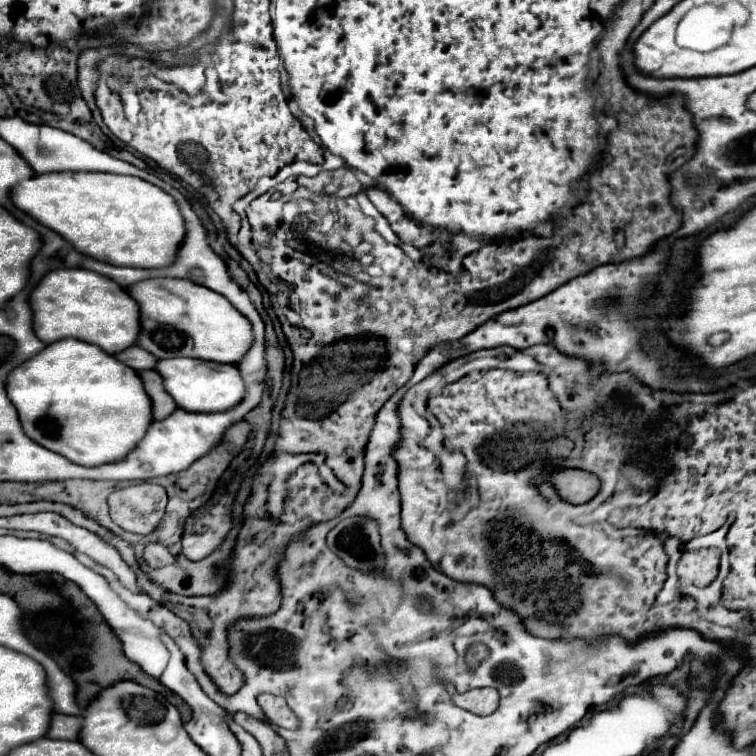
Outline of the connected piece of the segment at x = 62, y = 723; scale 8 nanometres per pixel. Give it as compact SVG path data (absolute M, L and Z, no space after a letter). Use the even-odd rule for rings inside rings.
M56 714L52 716L52 730L48 730L48 738L58 738L58 740L78 740L78 730L80 730L80 718L78 716L66 716L66 714Z

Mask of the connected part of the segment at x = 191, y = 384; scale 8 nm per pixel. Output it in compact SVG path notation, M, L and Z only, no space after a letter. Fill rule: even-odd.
M168 358L158 360L154 370L164 378L164 388L174 398L176 406L190 412L220 412L240 402L244 394L244 380L234 364L216 364L196 358Z

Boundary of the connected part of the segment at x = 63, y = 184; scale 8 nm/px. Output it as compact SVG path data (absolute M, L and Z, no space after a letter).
M46 172L12 188L12 202L46 228L58 232L80 254L112 266L160 268L172 262L176 244L184 240L184 220L164 190L110 172Z

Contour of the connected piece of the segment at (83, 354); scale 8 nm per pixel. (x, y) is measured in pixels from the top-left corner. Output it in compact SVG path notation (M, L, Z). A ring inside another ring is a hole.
M76 338L52 342L16 366L8 374L6 392L18 410L22 430L28 438L82 466L100 466L112 460L122 460L144 438L148 424L152 424L152 416L148 416L148 396L144 396L140 376L94 344Z

